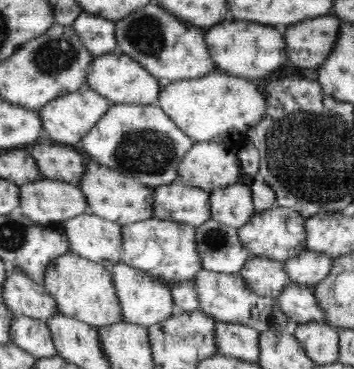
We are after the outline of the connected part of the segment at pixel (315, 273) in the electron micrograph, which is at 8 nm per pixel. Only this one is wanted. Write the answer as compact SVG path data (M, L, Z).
M306 249L294 258L286 259L283 267L293 283L313 287L329 275L332 261L327 254Z

